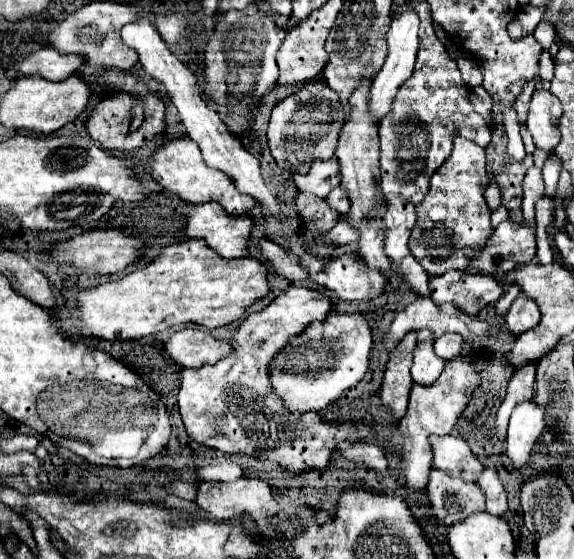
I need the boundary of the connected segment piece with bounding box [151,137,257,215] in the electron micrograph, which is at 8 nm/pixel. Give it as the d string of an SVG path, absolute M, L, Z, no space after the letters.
M189 137L175 139L175 141L169 141L167 145L163 145L153 155L151 169L153 169L153 179L161 187L177 193L187 203L211 203L211 201L215 201L215 203L219 203L231 215L247 213L247 211L251 211L257 205L257 199L249 197L245 193L239 193L235 189L233 181L225 173L207 167L203 157L201 157L199 145L193 139L189 139Z

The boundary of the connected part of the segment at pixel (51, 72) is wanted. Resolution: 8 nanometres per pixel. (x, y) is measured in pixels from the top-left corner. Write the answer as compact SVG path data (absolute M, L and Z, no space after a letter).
M45 47L33 55L29 55L21 63L23 75L41 75L49 81L63 81L71 77L83 65L83 57L77 55L63 55L57 49Z

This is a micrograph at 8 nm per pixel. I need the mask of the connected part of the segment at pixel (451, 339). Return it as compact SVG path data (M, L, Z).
M445 333L441 337L435 339L435 353L439 357L443 357L445 361L457 357L461 353L461 345L463 345L463 337L457 333Z

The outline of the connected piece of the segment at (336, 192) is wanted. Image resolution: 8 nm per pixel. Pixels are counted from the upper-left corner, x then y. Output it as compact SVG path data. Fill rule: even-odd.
M337 187L337 189L333 189L331 193L329 193L329 205L333 207L333 209L337 209L341 215L347 215L349 213L349 195L347 195L347 191L341 187Z

